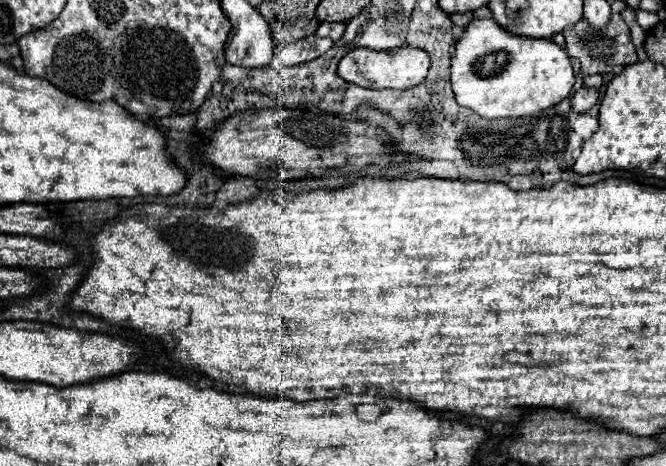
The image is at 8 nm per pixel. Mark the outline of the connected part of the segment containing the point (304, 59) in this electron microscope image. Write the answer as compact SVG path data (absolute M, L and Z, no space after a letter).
M310 35L306 39L300 39L300 41L292 43L292 45L284 45L280 49L280 59L288 67L308 63L308 61L318 59L320 55L324 55L332 45L334 45L332 39L322 39L318 35Z

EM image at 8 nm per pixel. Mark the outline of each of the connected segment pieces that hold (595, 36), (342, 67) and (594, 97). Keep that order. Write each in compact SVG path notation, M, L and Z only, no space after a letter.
M612 15L610 23L604 29L592 29L584 19L580 19L574 27L564 29L564 37L566 37L566 53L570 57L576 57L580 61L580 77L586 79L590 75L606 75L606 73L616 73L620 71L624 65L632 65L638 61L636 57L636 49L634 43L630 39L630 29L628 25L622 21L620 15Z
M410 45L388 49L388 51L356 47L350 49L338 63L338 75L344 81L364 89L410 89L426 77L428 67L430 67L428 53Z
M582 87L572 95L572 111L576 113L586 113L590 107L594 107L598 101L598 91L596 89L586 89Z

